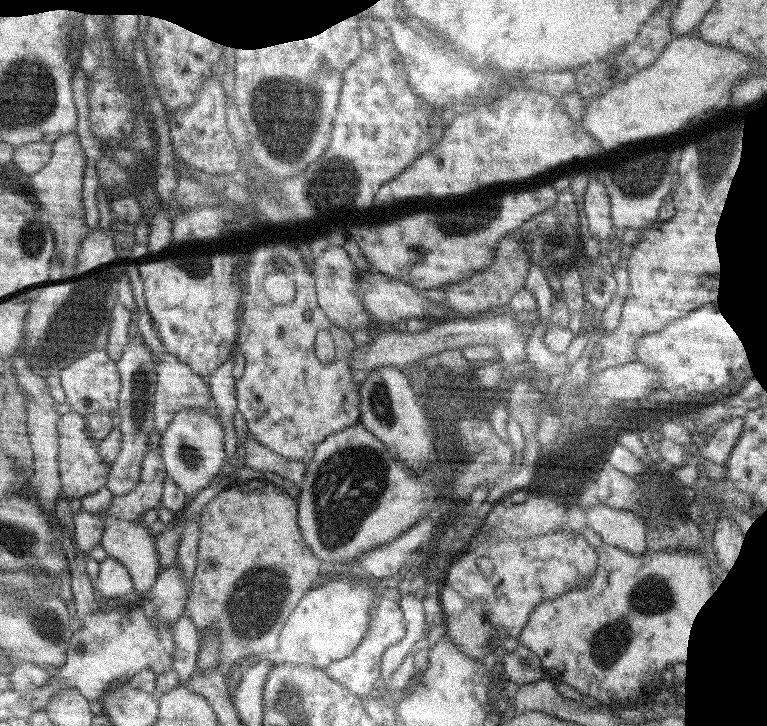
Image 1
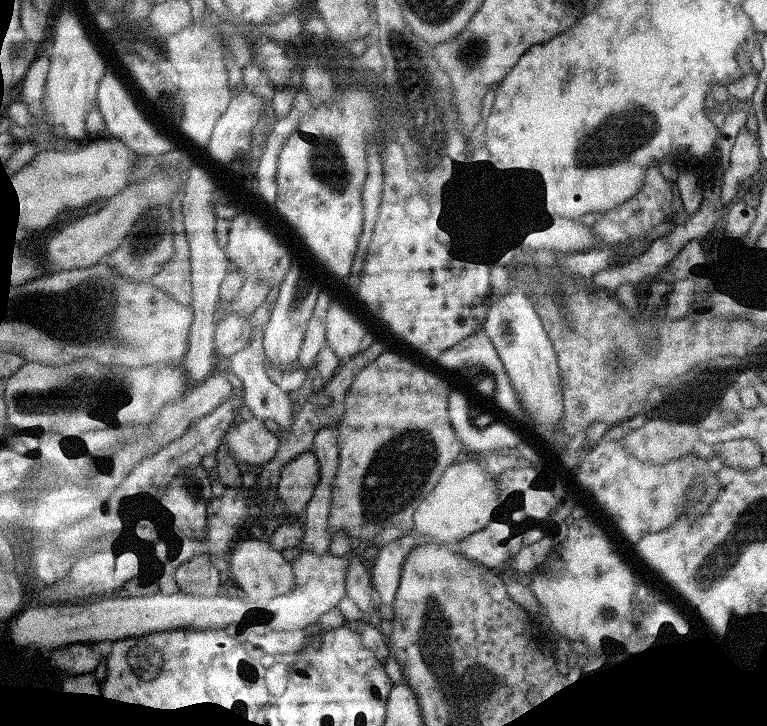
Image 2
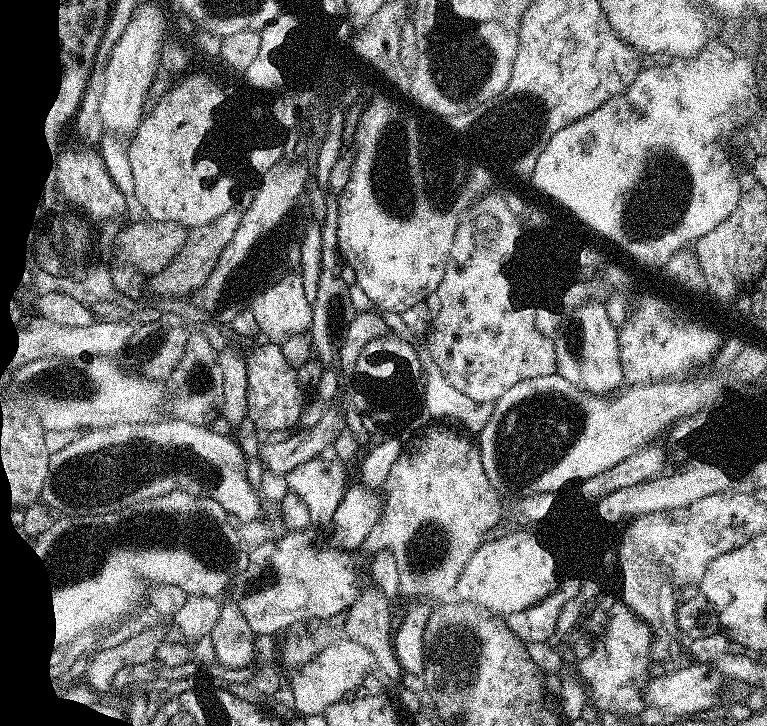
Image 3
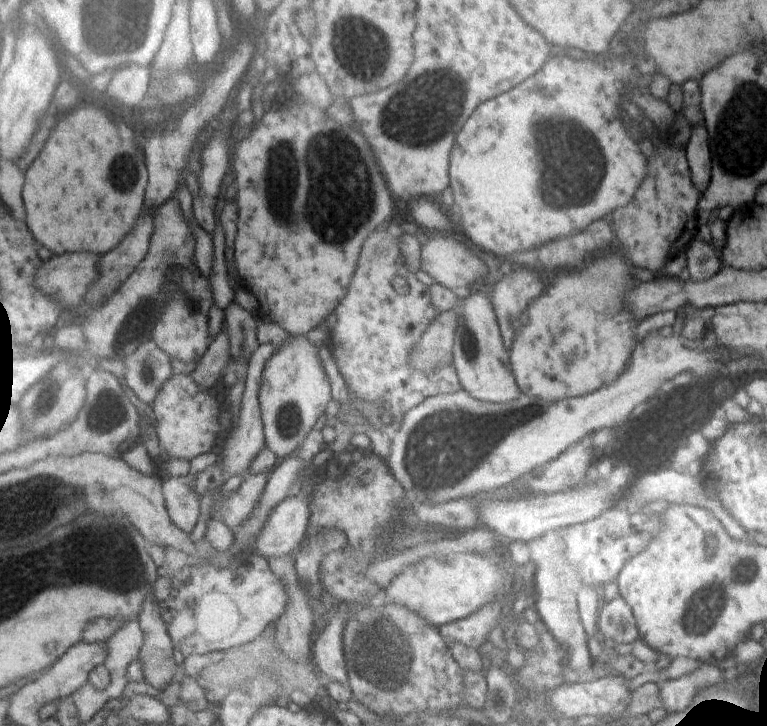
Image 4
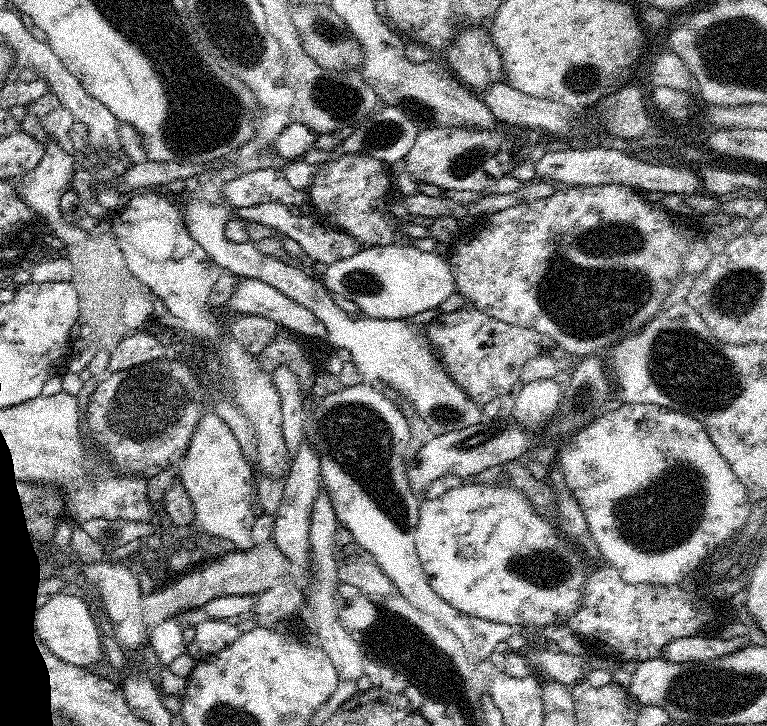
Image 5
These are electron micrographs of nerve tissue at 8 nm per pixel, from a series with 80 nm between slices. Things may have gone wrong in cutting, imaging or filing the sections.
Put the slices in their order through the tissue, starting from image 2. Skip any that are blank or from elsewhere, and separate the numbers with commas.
2, 1, 3, 4, 5

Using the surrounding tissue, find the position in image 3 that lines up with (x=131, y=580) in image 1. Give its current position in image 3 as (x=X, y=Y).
(x=308, y=519)

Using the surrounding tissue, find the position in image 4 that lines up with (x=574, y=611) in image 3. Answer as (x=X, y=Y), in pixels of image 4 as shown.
(x=494, y=622)

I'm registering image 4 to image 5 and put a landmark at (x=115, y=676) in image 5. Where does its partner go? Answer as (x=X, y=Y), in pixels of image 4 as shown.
(x=644, y=717)

